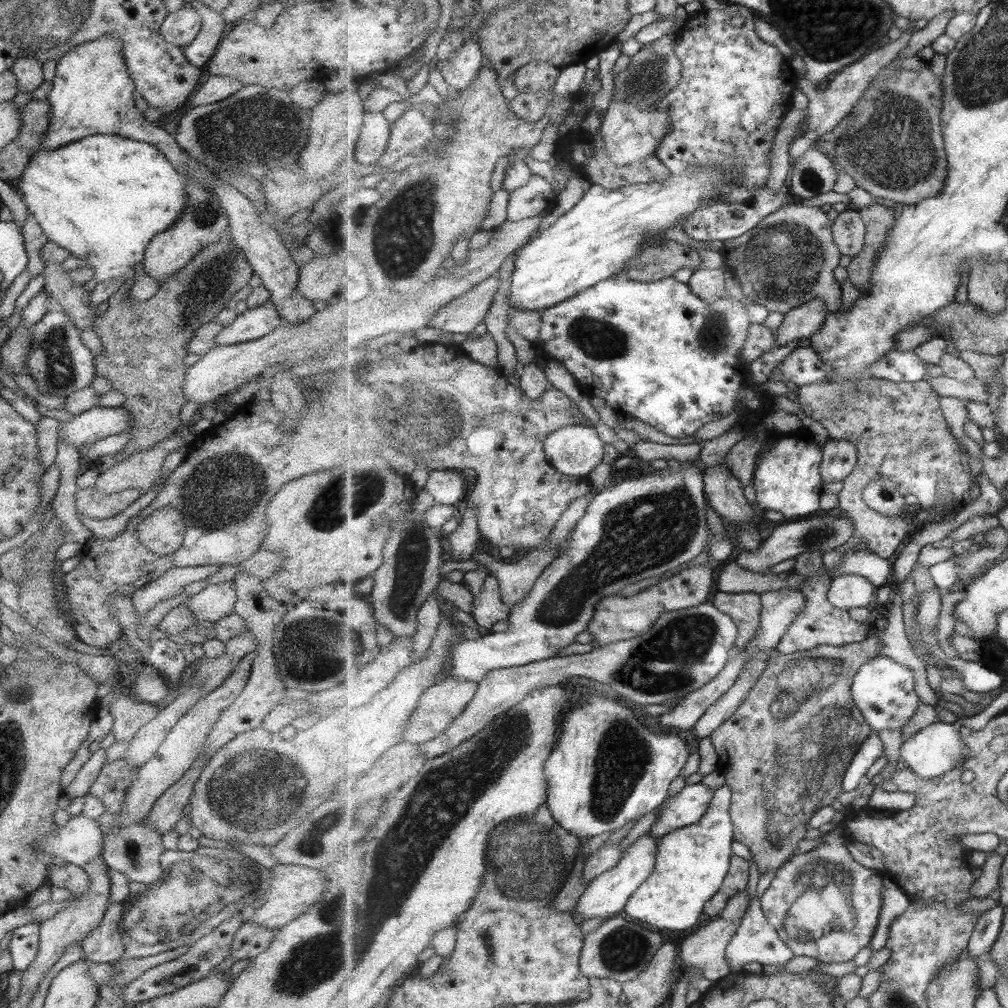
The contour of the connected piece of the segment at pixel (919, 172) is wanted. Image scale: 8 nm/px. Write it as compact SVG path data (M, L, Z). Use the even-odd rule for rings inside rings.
M928 62L924 63L920 71L904 69L896 77L892 77L892 74L894 68L888 65L882 75L872 81L864 98L854 107L856 119L853 120L853 126L845 130L840 141L836 141L835 153L826 153L836 162L838 171L844 170L855 179L858 187L868 189L868 192L879 198L888 198L904 205L916 205L940 195L950 179L951 159L943 128L945 89L942 89L943 80L930 68Z

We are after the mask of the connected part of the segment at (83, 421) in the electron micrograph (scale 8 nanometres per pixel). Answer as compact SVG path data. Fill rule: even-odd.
M93 407L65 423L64 438L72 446L90 444L120 432L128 432L132 418L122 407Z

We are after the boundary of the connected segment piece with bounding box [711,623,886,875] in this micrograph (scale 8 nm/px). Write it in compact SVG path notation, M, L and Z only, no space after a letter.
M882 623L880 630L873 632L870 638L863 643L848 643L844 646L826 644L814 650L805 650L794 654L784 654L780 649L774 649L770 666L766 669L764 676L760 677L756 687L752 689L752 694L748 695L748 700L744 701L744 705L740 707L738 713L732 716L728 722L724 723L711 736L718 753L720 753L721 771L727 776L727 784L730 784L733 790L731 814L735 823L736 841L746 844L753 851L753 856L755 856L753 860L759 866L761 875L771 870L780 869L788 862L788 859L790 860L791 857L798 854L798 844L802 840L807 839L811 821L820 810L831 806L832 802L844 792L844 781L852 763L856 760L856 755L860 753L864 743L876 732L862 712L859 704L855 701L853 688L855 678L858 676L860 669L872 659L882 656L882 638L880 638L880 633L882 633L882 628L885 625Z

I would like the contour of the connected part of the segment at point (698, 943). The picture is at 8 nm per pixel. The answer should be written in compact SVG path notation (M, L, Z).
M720 916L697 933L690 934L680 948L680 966L683 973L696 966L713 982L726 978L731 967L727 951L741 924Z

